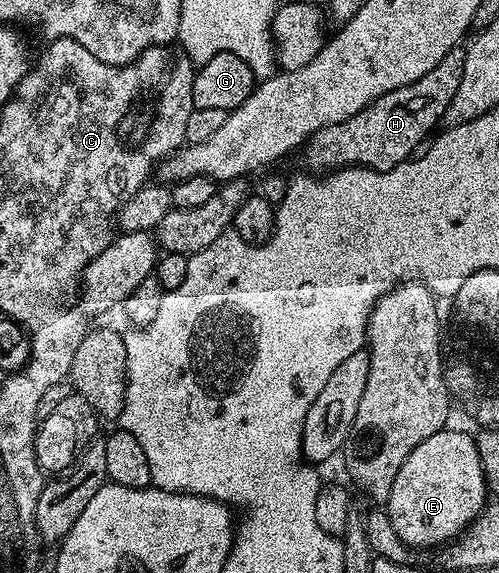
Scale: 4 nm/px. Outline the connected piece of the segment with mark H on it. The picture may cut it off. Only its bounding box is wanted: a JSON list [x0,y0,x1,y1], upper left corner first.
[304,47,465,171]

